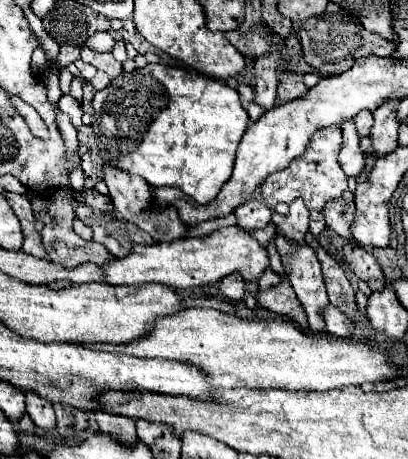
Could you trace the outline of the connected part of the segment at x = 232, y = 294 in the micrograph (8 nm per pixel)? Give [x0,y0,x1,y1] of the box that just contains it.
[219,274,245,302]

